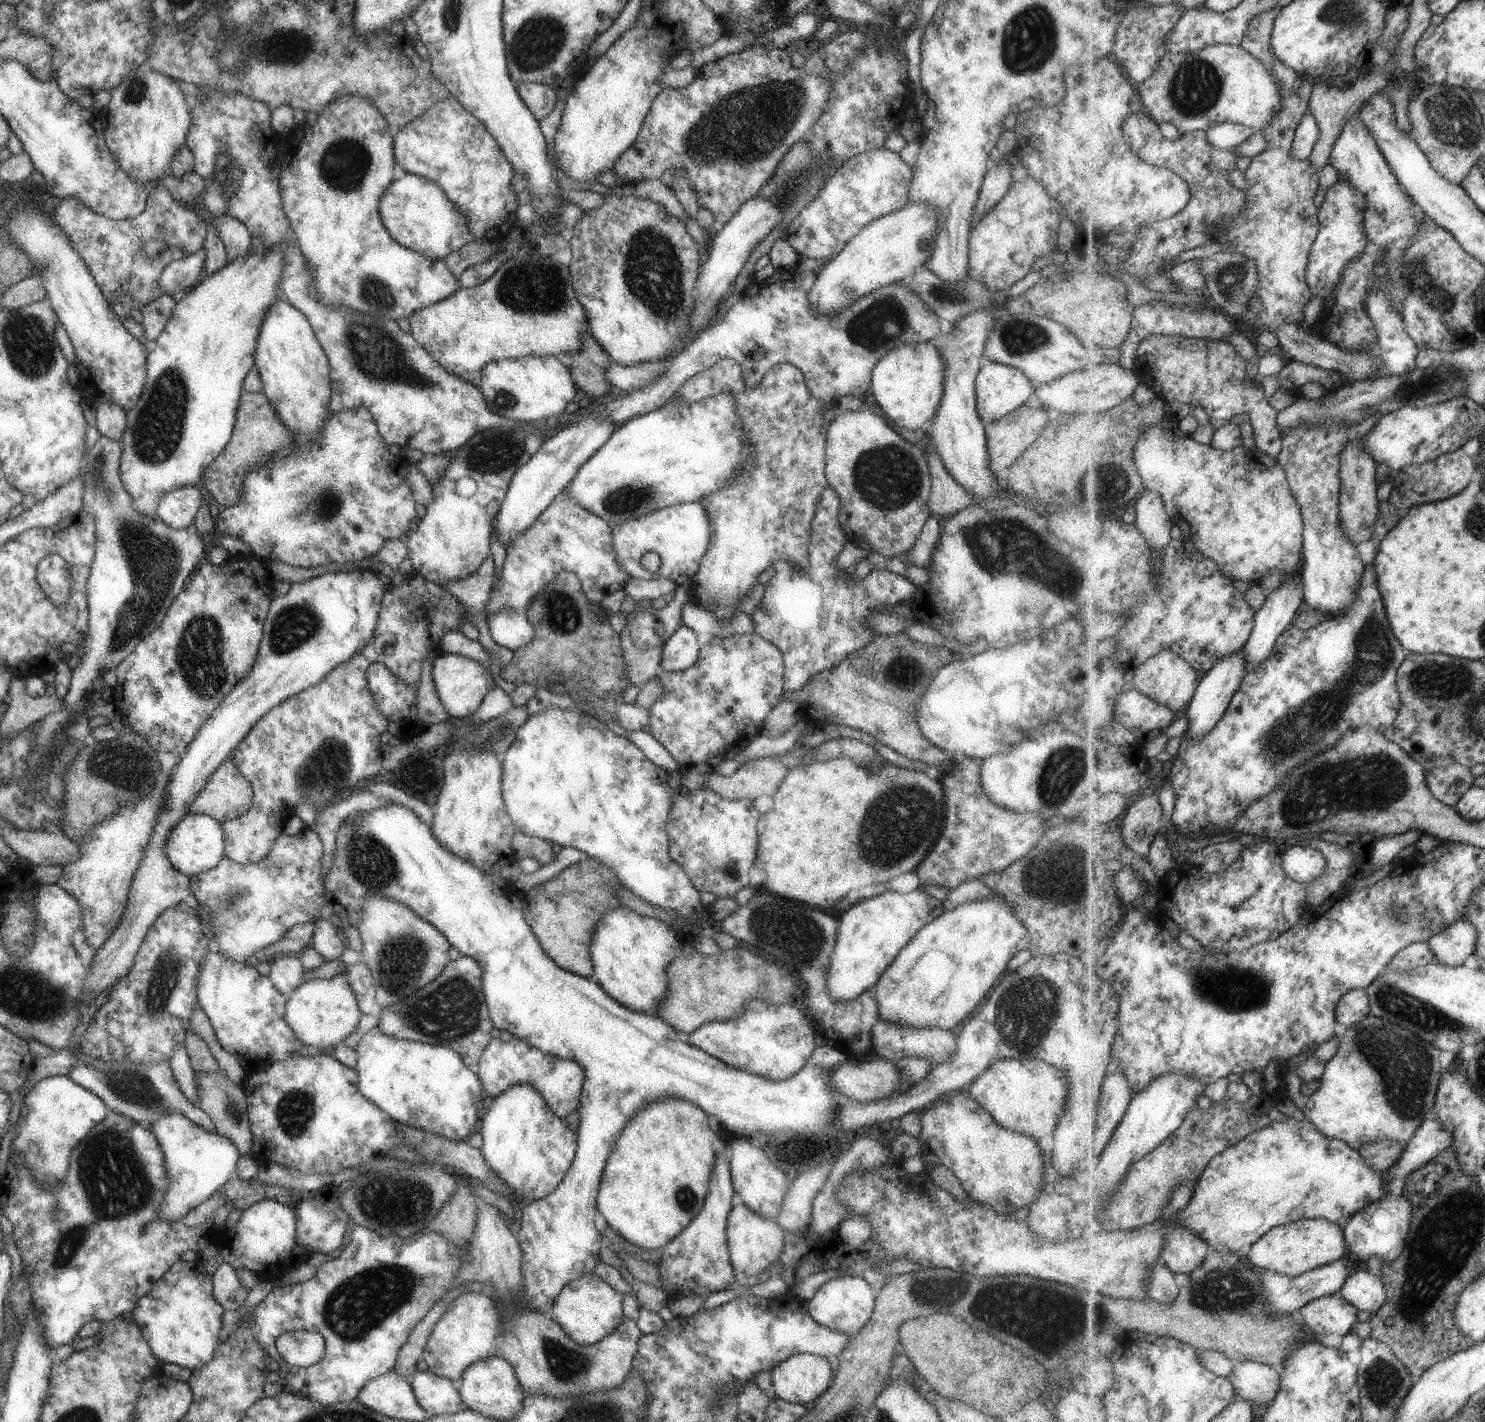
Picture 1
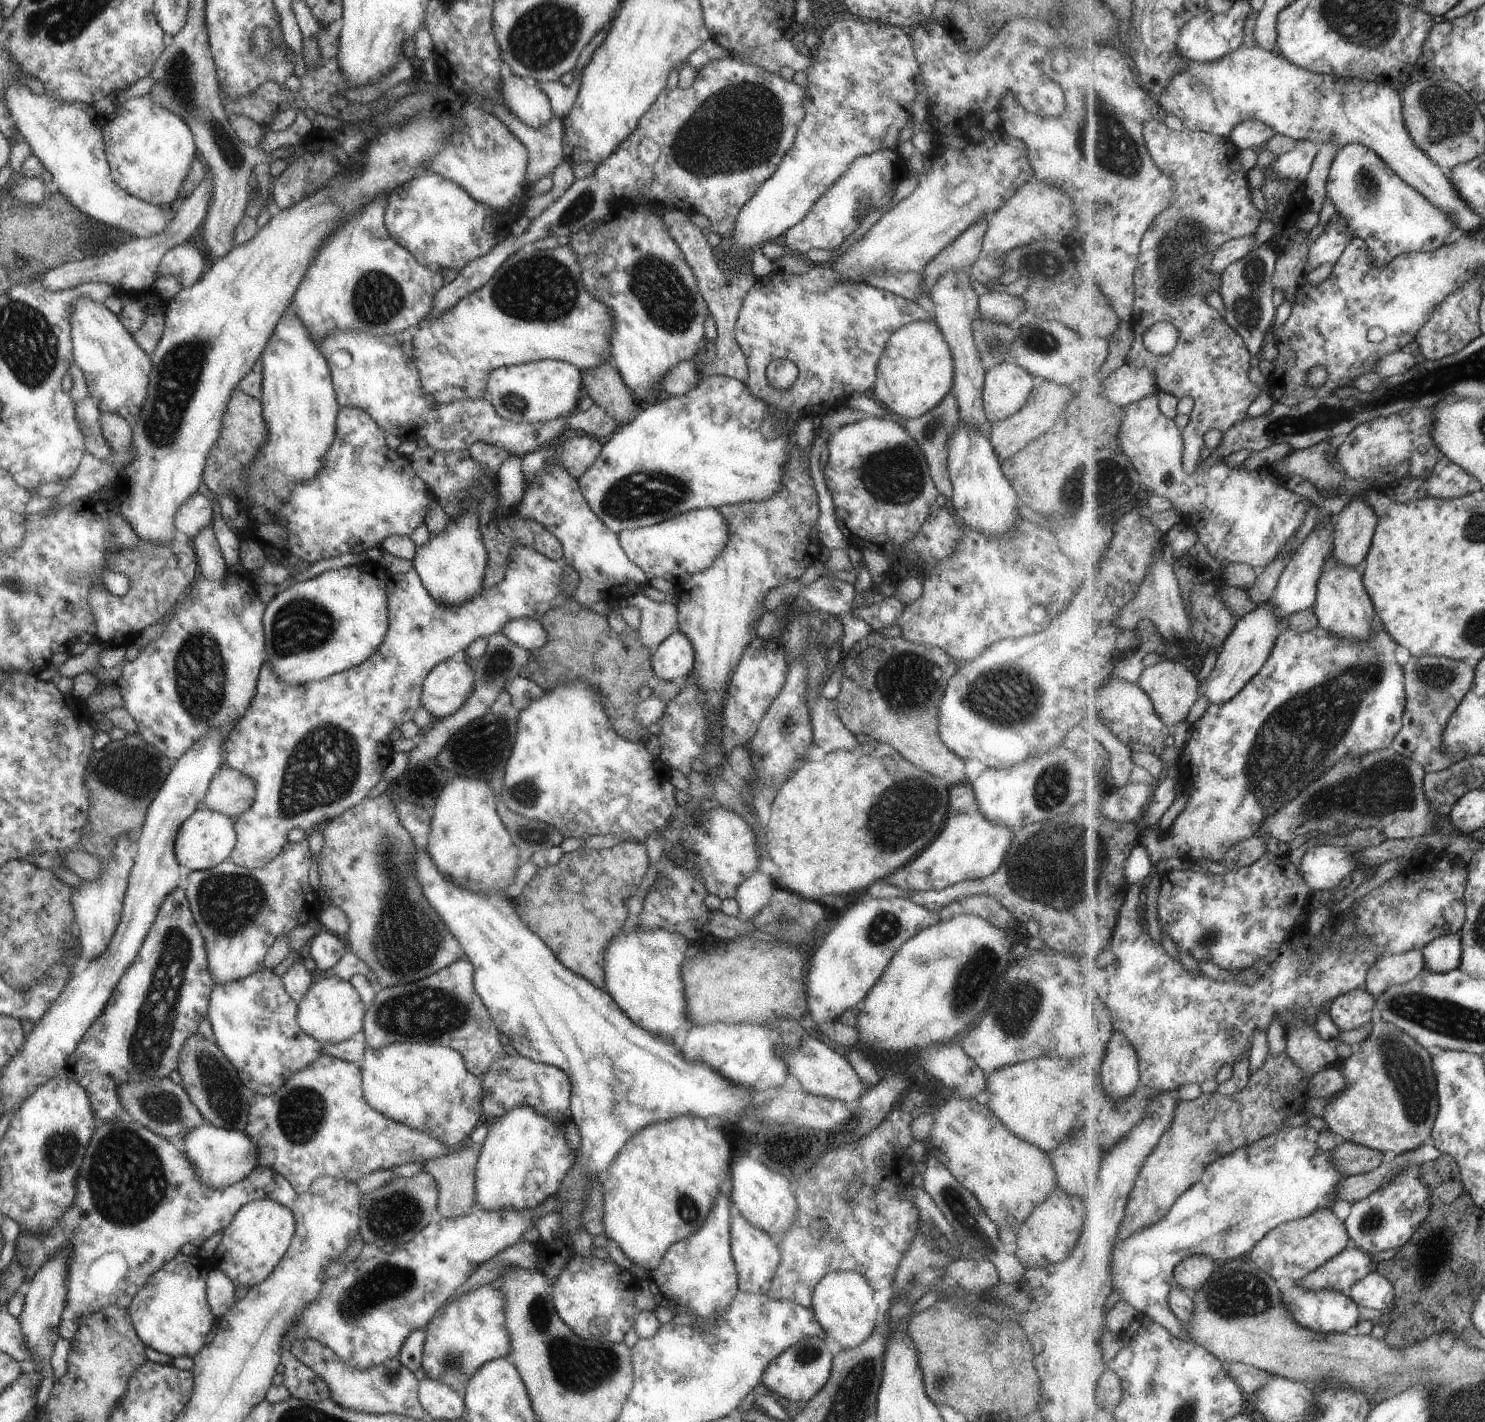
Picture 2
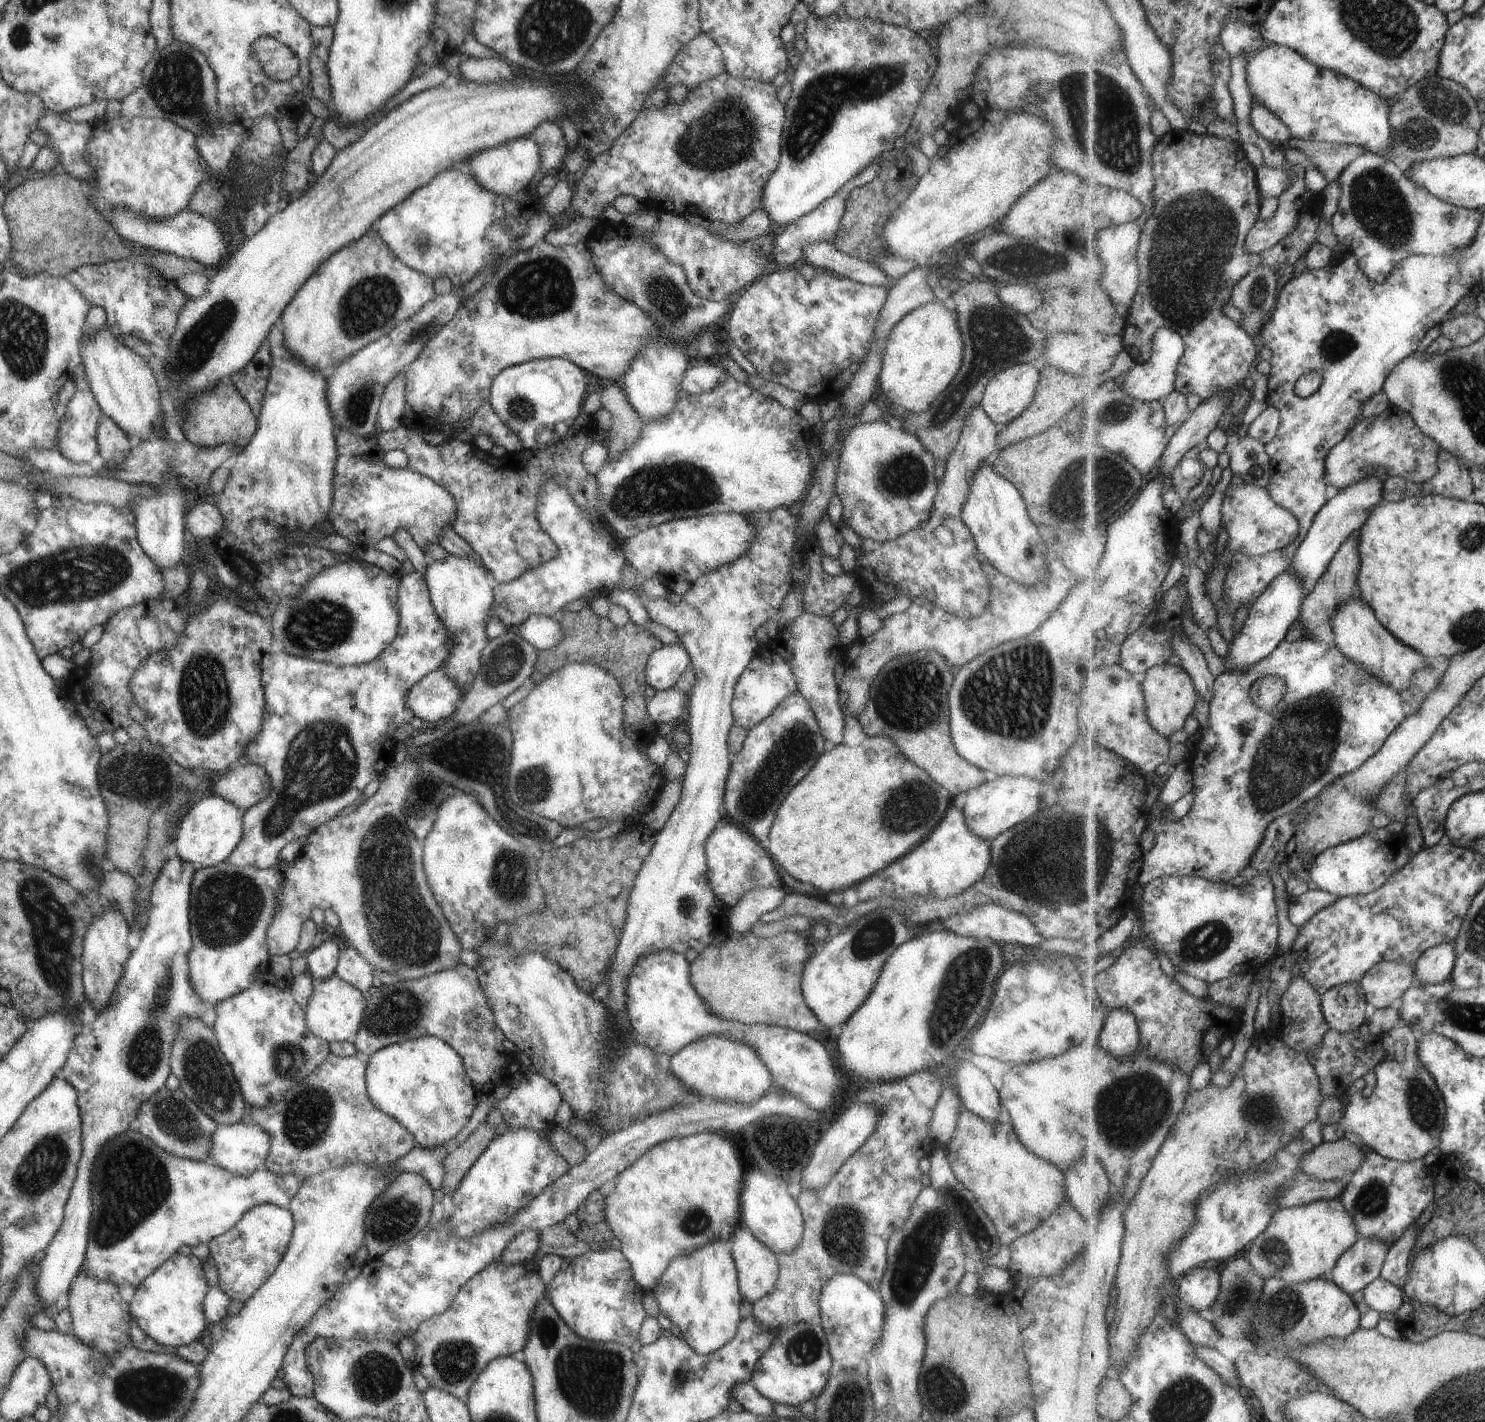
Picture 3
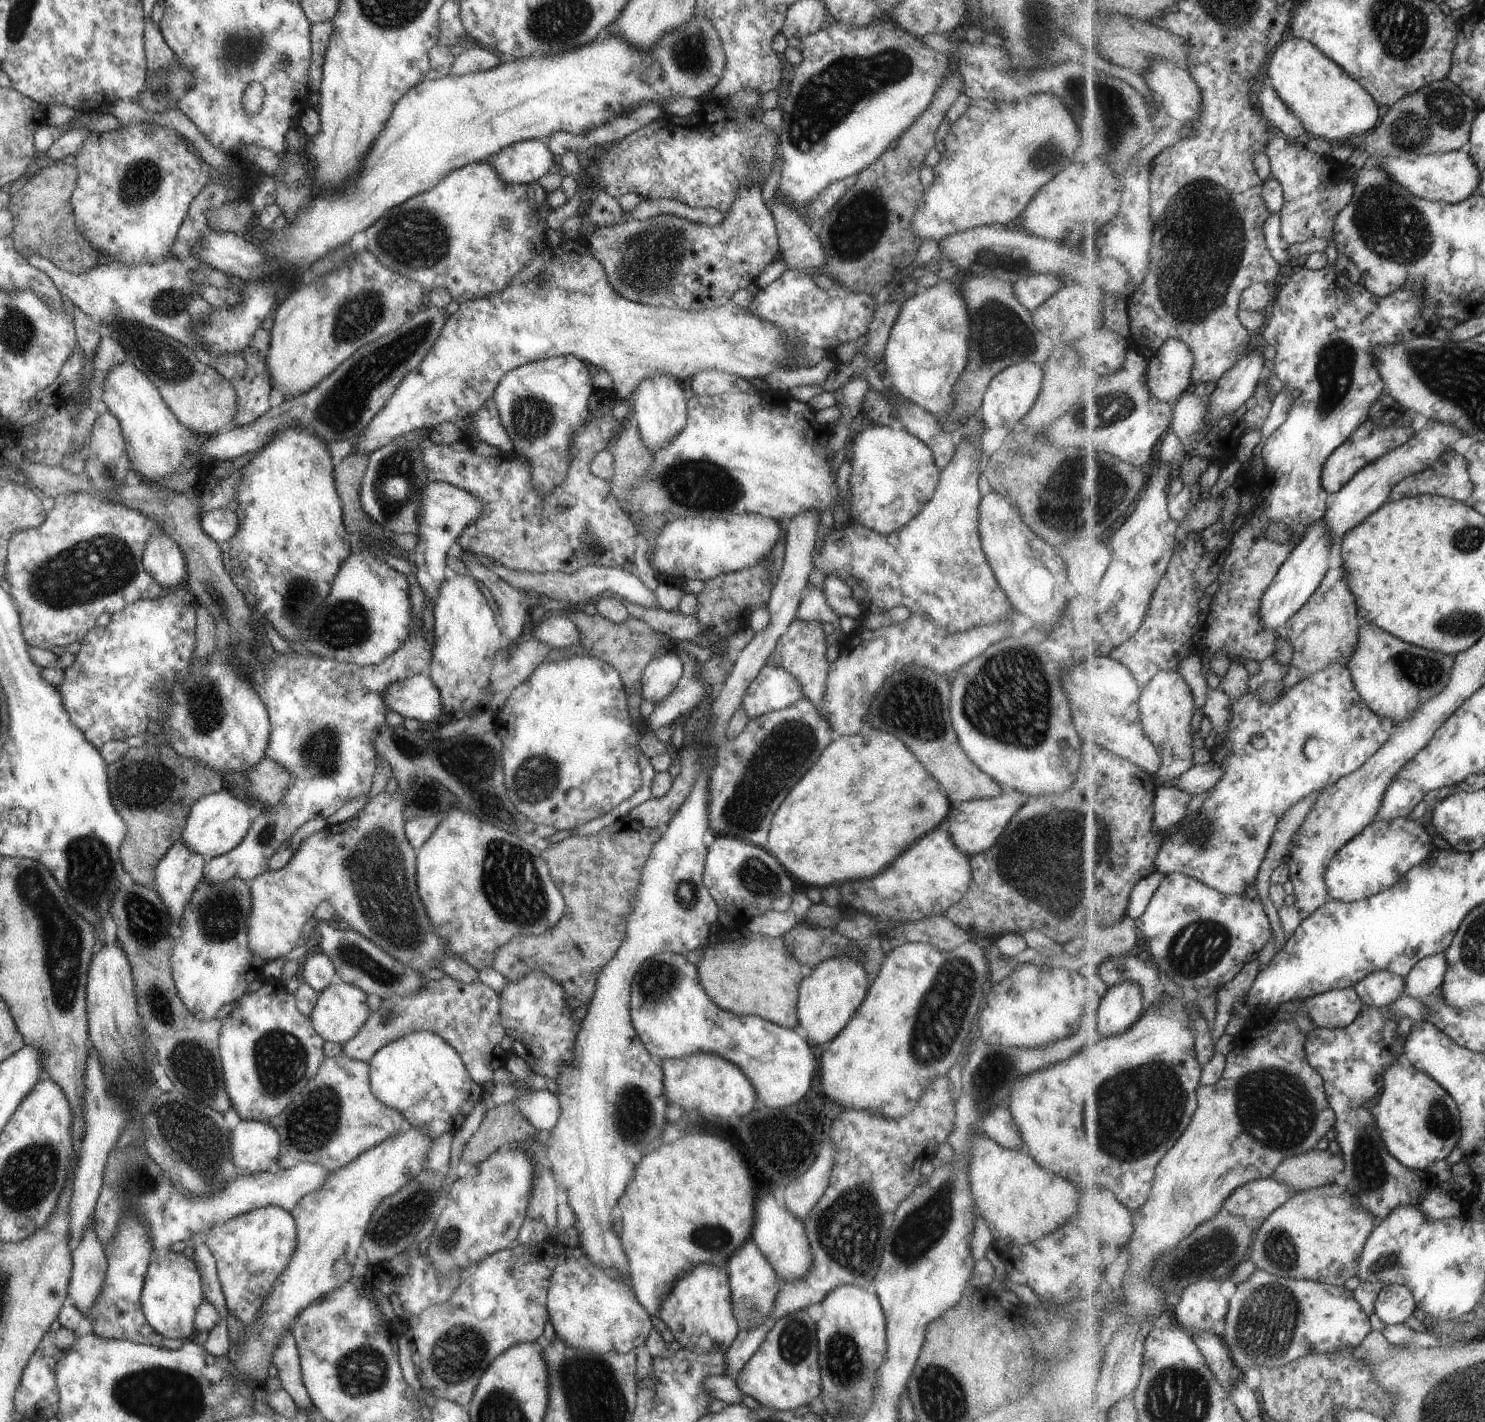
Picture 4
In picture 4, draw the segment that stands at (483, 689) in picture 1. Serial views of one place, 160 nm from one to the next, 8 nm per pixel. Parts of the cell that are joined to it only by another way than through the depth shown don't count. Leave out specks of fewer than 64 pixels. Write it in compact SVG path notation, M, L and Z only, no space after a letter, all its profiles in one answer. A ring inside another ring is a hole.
M423 674L395 680L387 690L383 690L383 703L388 710L415 719L431 729L441 716L439 692L435 684L431 684L431 678Z

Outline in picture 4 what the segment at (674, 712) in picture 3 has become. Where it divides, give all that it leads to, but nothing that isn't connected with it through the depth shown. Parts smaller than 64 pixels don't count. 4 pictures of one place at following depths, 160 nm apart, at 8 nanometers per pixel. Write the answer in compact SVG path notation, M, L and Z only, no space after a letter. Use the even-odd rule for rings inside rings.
M675 649L681 662L683 662L683 674L675 687L661 702L653 705L651 714L647 717L645 725L648 731L655 731L661 726L673 724L699 705L699 702L707 697L710 688L707 688L697 676L695 676L696 659L685 652Z

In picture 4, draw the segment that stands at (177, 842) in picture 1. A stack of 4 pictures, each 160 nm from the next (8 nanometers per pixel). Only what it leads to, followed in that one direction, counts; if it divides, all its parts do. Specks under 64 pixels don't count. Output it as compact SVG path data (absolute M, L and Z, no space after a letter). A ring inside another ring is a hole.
M226 789L207 794L189 808L179 840L187 850L203 856L204 862L207 863L235 848L259 811L249 799L242 798L238 793L230 794Z

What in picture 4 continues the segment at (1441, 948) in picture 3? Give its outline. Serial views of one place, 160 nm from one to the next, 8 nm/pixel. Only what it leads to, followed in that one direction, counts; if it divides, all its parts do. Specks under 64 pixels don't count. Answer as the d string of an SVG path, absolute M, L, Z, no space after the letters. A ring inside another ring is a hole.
M1445 953L1427 956L1421 960L1417 967L1406 977L1404 993L1415 999L1425 998L1433 994L1437 988L1442 988L1449 964Z

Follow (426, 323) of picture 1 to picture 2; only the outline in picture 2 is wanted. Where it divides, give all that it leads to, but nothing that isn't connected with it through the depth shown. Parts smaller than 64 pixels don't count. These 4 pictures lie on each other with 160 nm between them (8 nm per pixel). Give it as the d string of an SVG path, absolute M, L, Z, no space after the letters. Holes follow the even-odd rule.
M527 243L510 254L481 288L460 298L436 319L416 323L411 339L412 358L422 395L433 404L453 399L486 398L488 374L499 367L539 359L568 362L581 372L596 367L607 358L611 330L610 310L583 288L575 253L563 245L556 249L535 248Z

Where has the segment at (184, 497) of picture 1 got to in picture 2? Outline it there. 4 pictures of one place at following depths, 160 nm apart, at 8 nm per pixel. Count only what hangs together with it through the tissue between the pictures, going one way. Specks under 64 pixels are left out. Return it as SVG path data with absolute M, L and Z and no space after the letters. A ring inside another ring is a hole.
M193 493L175 511L172 524L177 531L193 539L201 529L211 524L211 502L205 496Z

